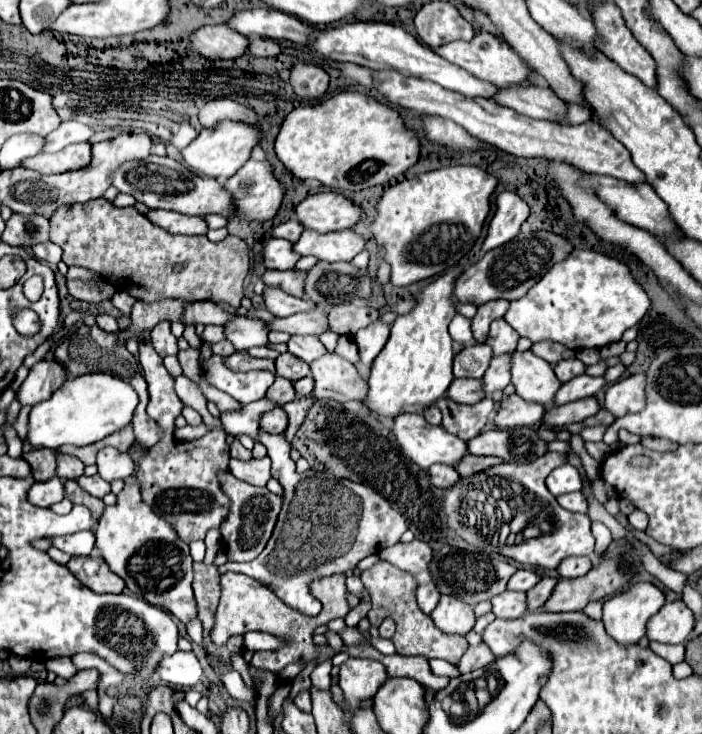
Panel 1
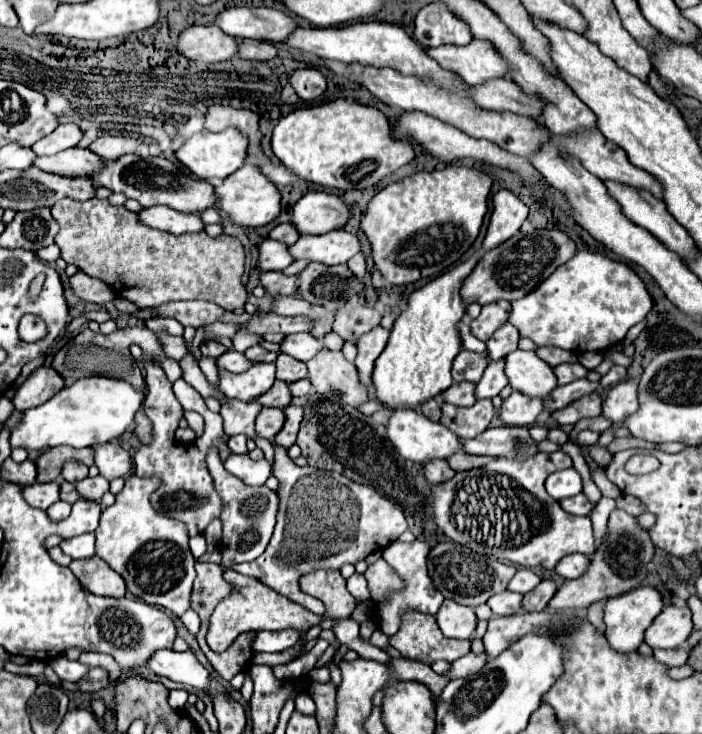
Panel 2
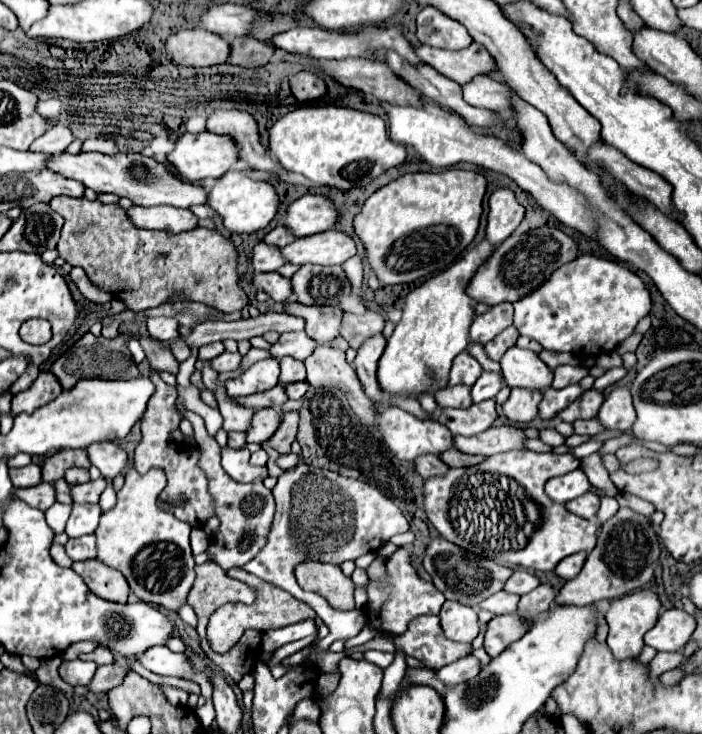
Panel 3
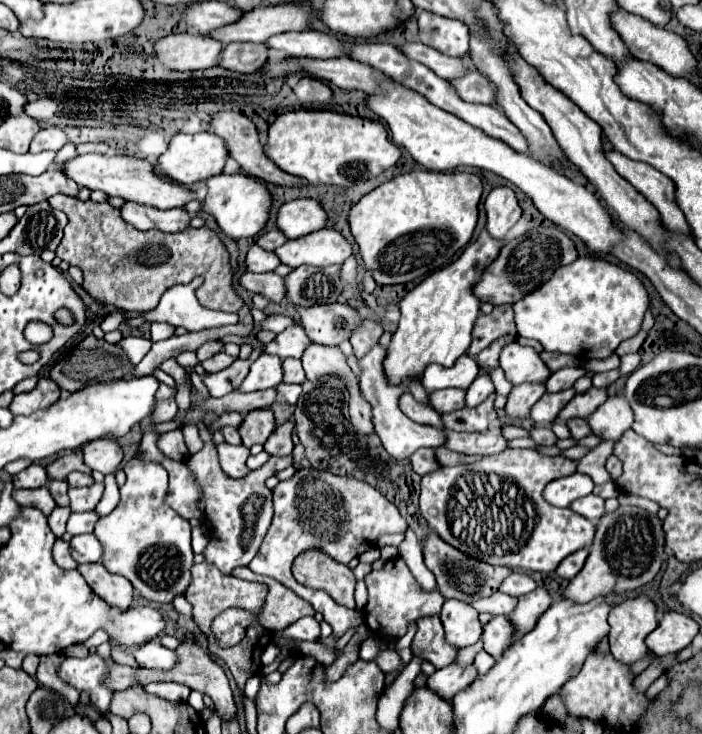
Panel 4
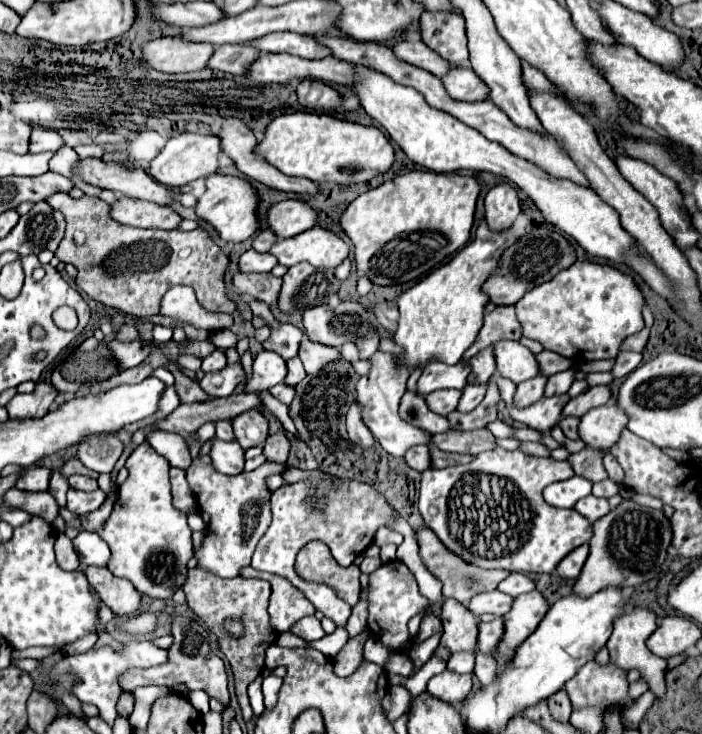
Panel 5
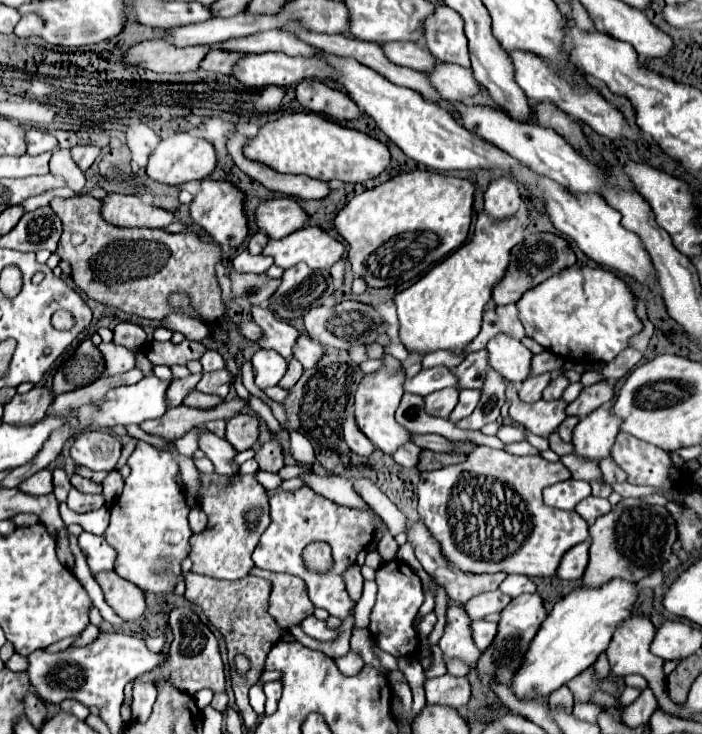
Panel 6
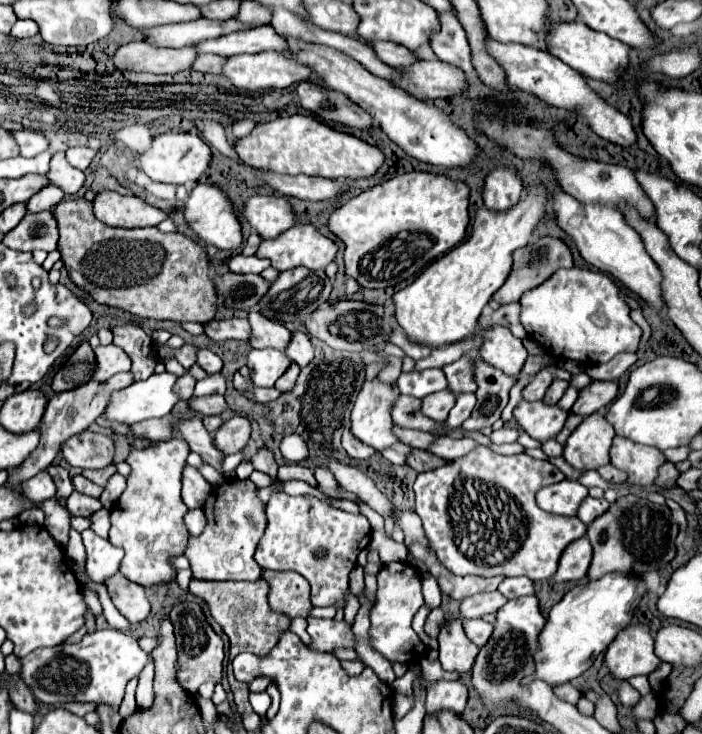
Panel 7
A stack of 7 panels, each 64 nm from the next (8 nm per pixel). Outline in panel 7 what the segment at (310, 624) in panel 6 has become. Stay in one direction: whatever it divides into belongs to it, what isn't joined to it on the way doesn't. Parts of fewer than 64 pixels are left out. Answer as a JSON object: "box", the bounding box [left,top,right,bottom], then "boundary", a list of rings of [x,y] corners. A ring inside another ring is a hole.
{"box":[308,616,356,652],"boundary":[[[308,616],[308,634],[312,636],[312,648],[320,652],[332,652],[334,648],[348,646],[354,648],[356,641],[352,633],[352,626],[348,623],[336,622],[336,620],[324,620],[324,618],[314,618]]]}

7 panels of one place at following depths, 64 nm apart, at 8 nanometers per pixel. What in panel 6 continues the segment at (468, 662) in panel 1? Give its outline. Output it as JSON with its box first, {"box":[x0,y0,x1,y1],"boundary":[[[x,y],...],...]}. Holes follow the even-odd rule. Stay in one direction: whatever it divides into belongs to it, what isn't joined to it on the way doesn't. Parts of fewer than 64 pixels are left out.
{"box":[424,674,470,706],"boundary":[[[444,674],[432,678],[424,684],[428,704],[442,704],[442,706],[464,706],[470,698],[470,682],[466,676],[456,678],[452,674]]]}

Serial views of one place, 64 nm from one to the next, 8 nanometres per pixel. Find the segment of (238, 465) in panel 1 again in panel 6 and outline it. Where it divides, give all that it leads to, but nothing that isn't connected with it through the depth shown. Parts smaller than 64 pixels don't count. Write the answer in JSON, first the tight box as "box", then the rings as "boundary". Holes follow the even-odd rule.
{"box":[200,432,240,476],"boundary":[[[204,432],[200,436],[200,450],[206,452],[206,456],[212,460],[214,470],[218,474],[228,474],[228,476],[238,474],[240,466],[236,466],[236,462],[234,462],[234,456],[238,452],[226,440],[214,436],[212,432]]]}

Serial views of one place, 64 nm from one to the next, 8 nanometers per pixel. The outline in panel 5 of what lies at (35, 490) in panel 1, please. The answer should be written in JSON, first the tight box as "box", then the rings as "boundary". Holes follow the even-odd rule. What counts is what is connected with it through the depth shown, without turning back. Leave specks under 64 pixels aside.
{"box":[4,488,60,524],"boundary":[[[10,488],[4,494],[4,502],[8,502],[10,506],[18,506],[20,510],[26,510],[28,514],[38,514],[50,524],[54,522],[60,510],[50,492],[20,492],[18,488]]]}

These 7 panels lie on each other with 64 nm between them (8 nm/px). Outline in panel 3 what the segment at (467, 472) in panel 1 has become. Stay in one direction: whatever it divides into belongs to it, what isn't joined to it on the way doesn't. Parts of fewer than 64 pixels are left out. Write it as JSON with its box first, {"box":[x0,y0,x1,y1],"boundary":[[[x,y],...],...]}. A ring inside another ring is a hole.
{"box":[440,448,484,468],"boundary":[[[452,448],[450,452],[444,452],[442,456],[440,456],[450,468],[462,468],[462,466],[476,466],[476,464],[480,464],[482,460],[484,460],[484,456],[470,456],[470,454],[464,454],[464,452],[460,452],[460,450],[456,450],[456,448]]]}

